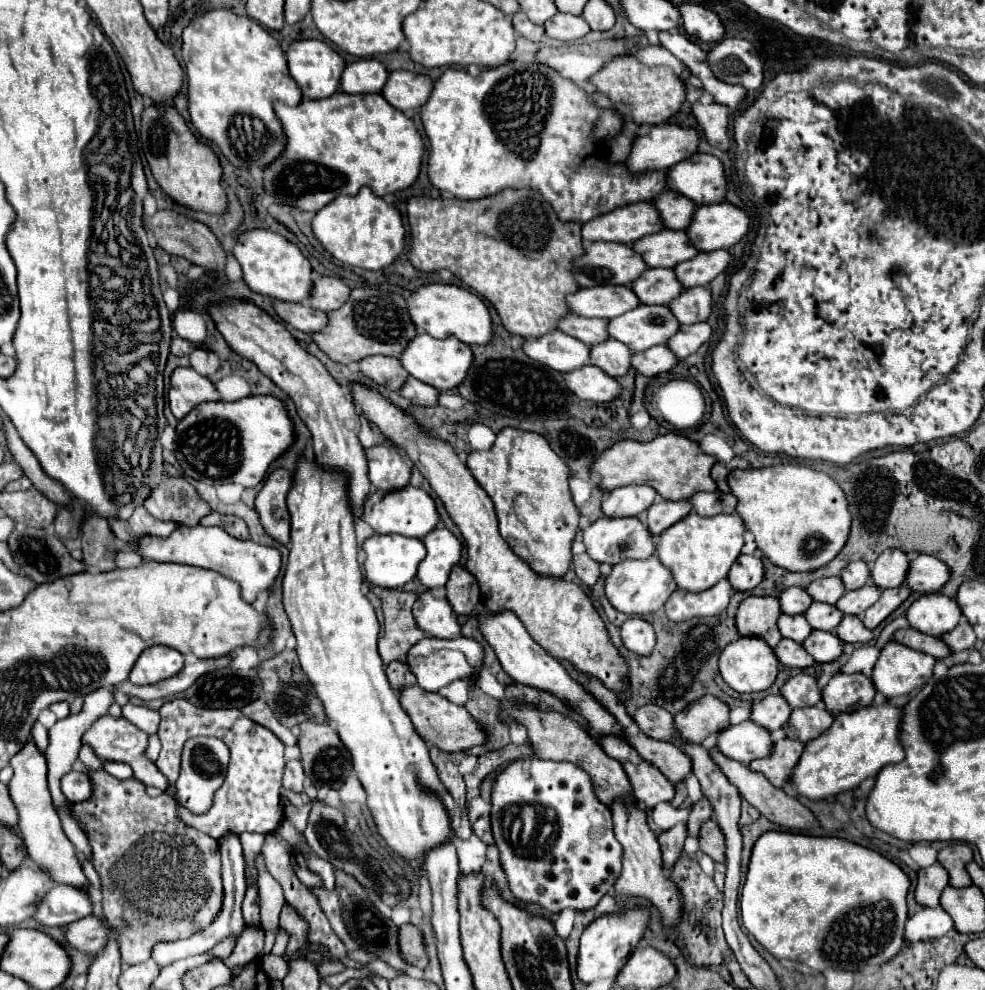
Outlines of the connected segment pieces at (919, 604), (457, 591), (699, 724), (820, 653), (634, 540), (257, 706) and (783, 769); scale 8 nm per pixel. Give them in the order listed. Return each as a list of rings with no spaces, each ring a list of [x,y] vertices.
[[[942,592],[924,594],[912,602],[906,618],[910,628],[930,636],[942,636],[958,624],[960,608],[954,598],[948,598]]]
[[[456,564],[450,572],[446,582],[448,602],[456,614],[472,614],[480,602],[480,588],[476,576],[470,574],[466,568]]]
[[[708,694],[688,704],[674,716],[678,734],[688,742],[702,742],[706,736],[724,730],[730,724],[730,708],[716,696]]]
[[[814,630],[804,642],[802,646],[808,650],[810,656],[814,656],[816,662],[834,662],[840,658],[842,654],[842,640],[838,640],[838,636],[834,636],[834,632],[822,632],[822,630]]]
[[[598,518],[594,524],[584,528],[584,544],[586,544],[586,554],[596,560],[596,562],[608,562],[608,564],[618,564],[626,558],[648,558],[656,550],[652,546],[652,538],[648,528],[638,520],[638,518]]]
[[[254,700],[254,702],[248,704],[246,708],[242,708],[242,712],[244,712],[244,716],[248,716],[250,720],[254,720],[256,724],[260,724],[260,726],[268,728],[270,732],[274,732],[284,744],[296,744],[294,732],[288,730],[286,726],[282,726],[282,724],[278,722],[278,718],[270,712],[270,708],[268,708],[268,704],[266,704],[264,700]]]
[[[778,740],[772,744],[772,754],[766,758],[758,758],[748,764],[750,770],[764,774],[776,788],[784,788],[790,776],[790,768],[798,762],[800,754],[804,750],[804,744],[798,740]]]

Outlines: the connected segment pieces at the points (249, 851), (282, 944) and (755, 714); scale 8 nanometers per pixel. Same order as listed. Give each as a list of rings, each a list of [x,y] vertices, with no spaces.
[[[244,832],[240,836],[240,842],[244,846],[244,856],[246,856],[246,862],[248,862],[248,870],[246,874],[252,876],[256,880],[256,866],[254,866],[254,856],[260,852],[262,844],[264,844],[264,836],[262,834],[254,834],[254,832]]]
[[[278,927],[274,930],[274,935],[277,937],[275,939],[275,943],[272,948],[271,953],[276,956],[282,957],[283,953],[286,950],[286,947],[287,947],[287,944],[289,941],[289,936],[288,936],[287,932],[285,932],[285,930],[282,930],[281,932],[280,932],[280,930],[281,930],[281,927]]]
[[[780,694],[778,696],[766,696],[764,700],[754,702],[750,720],[754,724],[760,724],[762,728],[766,728],[768,732],[774,732],[788,722],[790,712],[792,712],[790,706],[786,704],[786,700]]]

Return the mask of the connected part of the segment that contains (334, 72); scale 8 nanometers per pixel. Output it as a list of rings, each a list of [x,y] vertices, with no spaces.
[[[298,40],[292,42],[288,52],[288,70],[298,82],[306,98],[326,98],[338,92],[342,68],[346,66],[342,56],[322,40]]]

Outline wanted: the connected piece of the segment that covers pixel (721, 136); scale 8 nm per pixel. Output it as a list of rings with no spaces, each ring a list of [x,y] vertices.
[[[694,104],[692,114],[696,116],[698,124],[702,126],[706,140],[720,148],[720,150],[730,150],[730,136],[728,136],[728,126],[730,126],[730,108],[722,106],[722,104]]]

